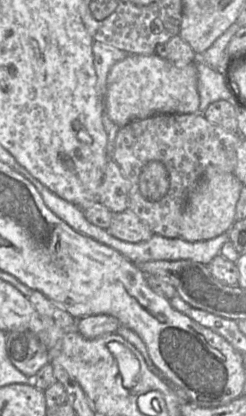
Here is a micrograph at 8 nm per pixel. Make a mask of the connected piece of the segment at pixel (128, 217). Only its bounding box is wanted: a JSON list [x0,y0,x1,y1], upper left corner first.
[106,212,154,243]

